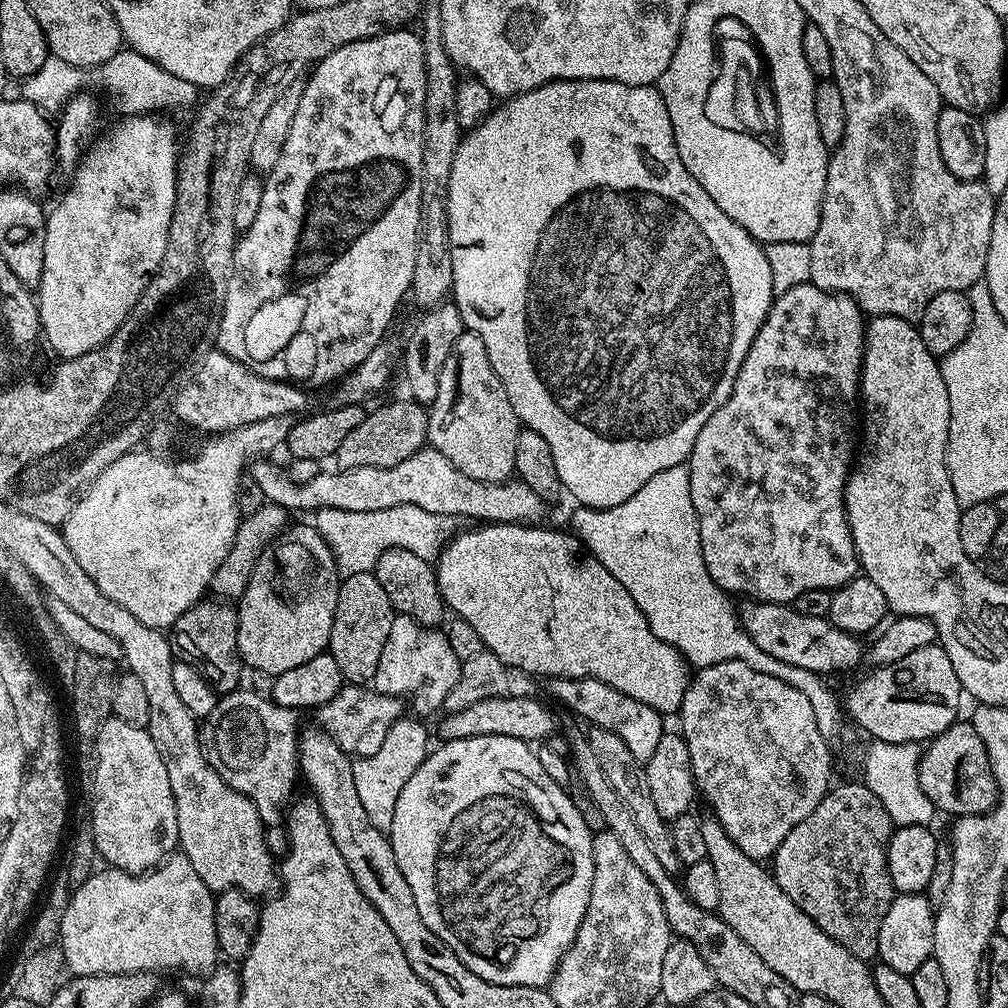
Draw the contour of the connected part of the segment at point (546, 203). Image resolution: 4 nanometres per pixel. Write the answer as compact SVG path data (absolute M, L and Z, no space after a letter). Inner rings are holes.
M551 80L548 84L543 84L537 88L532 88L529 92L518 92L507 97L502 104L493 107L475 126L469 127L461 135L460 145L454 154L454 164L450 166L450 186L448 187L448 249L450 250L450 262L452 263L452 290L454 303L460 312L460 317L467 331L478 334L482 342L486 342L486 354L490 358L490 366L494 366L494 374L506 386L506 394L510 398L510 406L514 406L514 414L520 420L524 428L534 430L534 434L542 434L546 438L546 443L550 445L550 454L554 454L554 466L558 466L558 478L570 490L570 494L575 498L577 505L594 508L597 510L619 509L622 502L626 502L654 474L662 470L670 470L674 466L684 464L692 454L692 447L698 438L698 430L706 426L706 418L730 398L730 390L734 390L734 382L738 378L738 370L766 318L774 299L773 281L770 264L767 261L761 245L753 240L751 234L742 230L738 222L726 218L718 206L694 182L690 170L682 166L678 158L678 146L674 142L674 126L670 126L670 114L666 110L666 102L662 98L659 87L649 86L639 88L638 86L626 86L622 82L614 80Z

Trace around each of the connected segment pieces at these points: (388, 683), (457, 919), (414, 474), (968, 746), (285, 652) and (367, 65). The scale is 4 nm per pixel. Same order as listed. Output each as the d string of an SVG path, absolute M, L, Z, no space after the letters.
M396 614L392 617L386 646L382 646L382 662L378 662L374 687L387 696L412 696L418 711L432 712L436 707L439 709L450 690L454 690L461 663L458 654L450 650L447 635L439 627L420 624L412 616Z
M479 736L478 738L462 738L461 740L445 740L439 745L441 748L433 747L428 755L424 757L422 766L418 766L418 770L414 770L414 774L410 774L410 782L406 782L406 786L402 786L402 794L398 794L398 802L394 806L394 822L387 830L387 835L392 842L394 850L394 858L398 862L398 870L402 870L402 878L406 878L406 883L410 885L410 890L414 893L414 902L418 905L418 914L422 914L422 922L426 922L426 926L434 934L438 934L438 938L442 938L442 942L446 942L448 948L454 950L454 954L463 964L474 974L478 974L478 978L482 978L486 982L494 982L502 986L530 986L531 988L544 988L551 981L557 964L560 963L564 951L572 945L574 938L578 932L578 926L582 922L582 918L586 912L586 906L589 902L590 890L594 876L594 854L592 853L592 837L593 829L588 829L588 824L584 821L582 813L576 809L574 801L568 797L569 793L565 789L558 786L558 782L554 782L554 778L550 778L550 774L546 774L546 770L542 770L542 762L538 762L536 752L533 751L525 741L518 738L506 738L505 736Z
M425 446L418 449L414 454L410 454L410 458L406 458L406 462L398 462L398 466L386 466L385 468L379 468L378 466L362 466L361 468L345 468L343 470L323 470L316 477L310 478L309 481L298 481L292 476L291 471L287 467L282 468L280 465L270 462L268 458L258 458L264 460L256 461L251 468L248 468L248 475L256 480L256 484L262 489L264 498L269 503L282 505L282 507L291 510L293 513L296 512L308 512L311 513L313 510L335 510L338 512L345 512L346 510L358 510L359 512L365 512L366 510L386 510L390 506L400 506L402 504L410 504L416 506L422 506L424 510L430 510L434 513L446 514L447 516L455 516L457 518L463 518L463 516L469 516L472 520L480 520L476 522L491 522L494 524L515 524L517 522L532 522L536 515L542 511L542 505L538 494L534 494L534 490L530 490L527 484L523 482L505 482L502 484L482 484L477 480L470 478L459 472L457 468L450 463L450 461L443 456L437 448L431 446Z
M970 722L954 723L928 740L916 769L922 794L930 798L937 813L945 812L948 818L977 816L989 811L996 802L996 779L990 770L986 748Z
M283 544L257 564L246 590L238 597L236 613L236 651L240 653L241 661L247 667L249 664L254 671L261 672L267 678L281 676L286 674L286 670L294 670L294 666L310 662L310 658L325 655L330 626L334 626L334 606L340 593L340 580L335 564L325 557L324 561L322 557L315 556L304 544Z
M384 30L379 35L368 37L365 40L350 42L338 50L334 50L311 69L312 77L307 77L302 90L302 102L298 102L298 111L294 113L294 122L290 125L290 134L286 134L286 146L282 146L282 154L278 154L278 162L274 162L272 171L267 173L262 190L262 206L258 206L258 215L254 217L254 222L250 222L248 228L243 229L242 235L236 241L234 250L234 270L225 292L223 311L220 313L218 327L214 333L214 344L221 352L225 352L230 358L234 358L239 364L244 364L252 372L264 376L267 380L283 380L291 382L297 386L304 384L328 384L331 380L339 381L341 378L353 372L362 362L366 362L368 355L375 348L381 347L384 335L388 332L388 327L392 324L392 319L396 316L396 307L400 304L400 299L409 295L414 278L414 262L416 261L416 245L420 243L420 199L422 198L422 134L424 133L423 123L416 124L412 119L417 119L417 110L423 109L426 98L426 78L424 74L424 47L419 35L413 32L392 32L396 30Z

